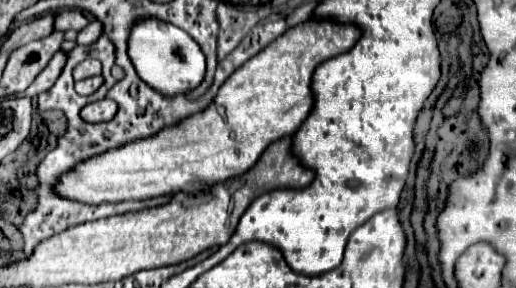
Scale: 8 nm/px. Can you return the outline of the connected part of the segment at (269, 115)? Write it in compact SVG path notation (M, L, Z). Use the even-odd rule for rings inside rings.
M313 19L285 31L261 53L257 53L243 67L239 67L221 85L217 97L209 103L207 109L195 113L193 117L187 117L185 121L179 121L177 125L171 125L169 129L161 129L161 133L155 133L153 137L129 141L121 147L79 161L71 171L63 173L57 179L53 187L55 193L59 197L81 201L87 205L101 205L101 203L153 199L161 195L175 195L179 191L195 195L201 191L209 191L213 183L239 177L241 173L245 173L255 165L255 161L261 157L261 153L267 149L269 143L293 135L301 127L301 123L307 119L313 107L311 75L315 67L331 57L349 51L357 43L357 39L359 39L359 29L355 25L337 25L337 23L313 21Z

